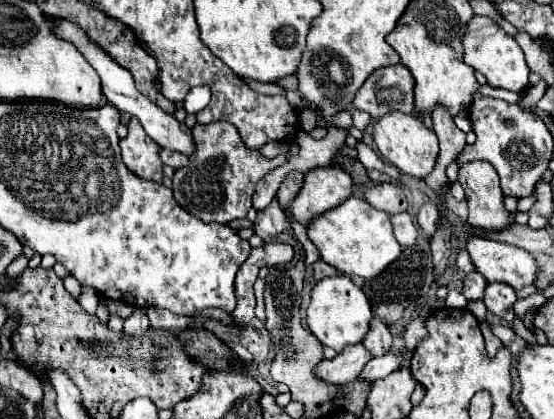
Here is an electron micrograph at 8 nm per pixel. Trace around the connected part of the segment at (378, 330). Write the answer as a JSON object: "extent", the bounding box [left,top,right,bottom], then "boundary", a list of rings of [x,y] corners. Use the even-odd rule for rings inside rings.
{"extent":[363,316,393,356],"boundary":[[[375,316],[369,322],[369,332],[367,332],[365,340],[363,340],[363,346],[373,356],[383,356],[383,354],[387,354],[391,350],[391,342],[393,342],[393,338],[389,334],[389,328],[387,328],[385,320],[381,320],[381,318]]]}

